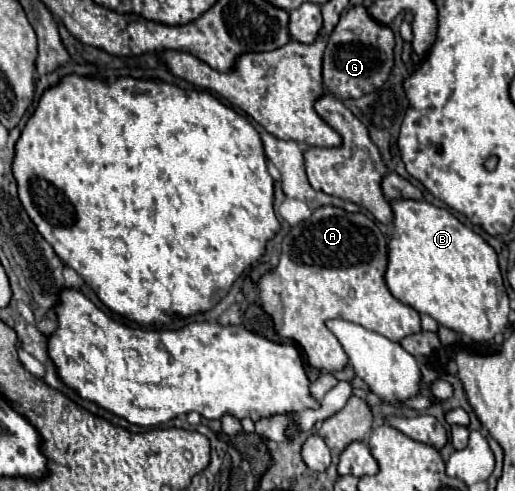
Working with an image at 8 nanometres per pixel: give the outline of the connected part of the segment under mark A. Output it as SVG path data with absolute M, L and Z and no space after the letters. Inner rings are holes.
M322 206L314 210L310 220L298 224L284 238L278 268L264 274L258 282L260 302L262 308L272 316L276 332L284 338L296 340L302 346L310 366L320 370L324 368L326 372L340 372L348 366L348 354L344 352L338 338L328 330L326 320L344 318L348 322L364 326L366 330L382 334L392 342L400 342L402 338L422 330L420 314L390 294L384 282L386 266L388 266L388 238L386 234L382 234L382 230L374 220L370 220L364 214L348 214L346 210L334 206Z

